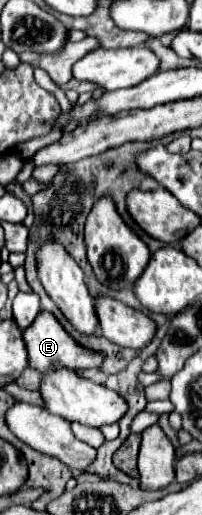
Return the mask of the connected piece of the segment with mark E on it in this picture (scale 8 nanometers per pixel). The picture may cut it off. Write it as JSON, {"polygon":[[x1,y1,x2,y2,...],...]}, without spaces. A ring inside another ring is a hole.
{"polygon":[[40,312,36,316,36,320,26,330,22,330,22,340,28,350,30,366,34,370,38,370,40,374,46,374,48,370,58,370,58,368,78,372,78,370,86,370,86,368,98,368,102,364,102,356,98,352,90,352,90,350,78,346,50,312]]}

